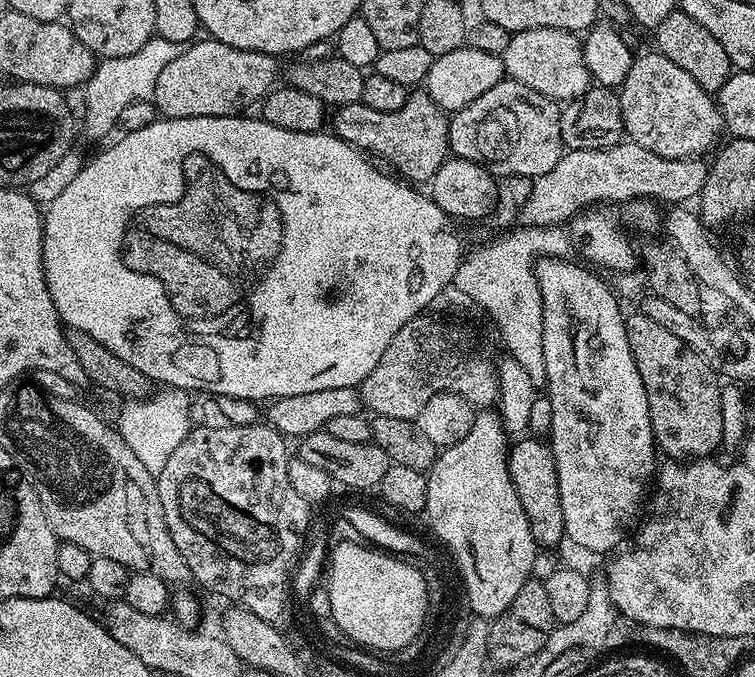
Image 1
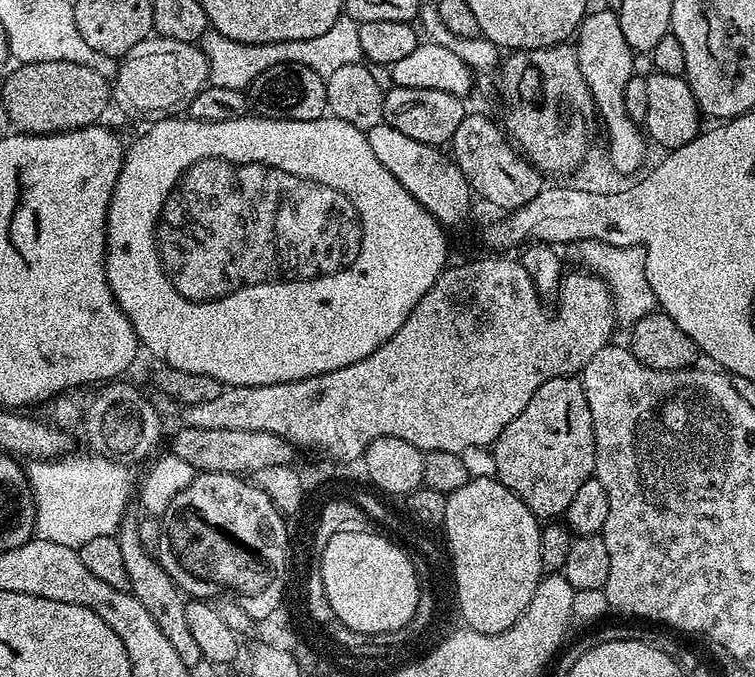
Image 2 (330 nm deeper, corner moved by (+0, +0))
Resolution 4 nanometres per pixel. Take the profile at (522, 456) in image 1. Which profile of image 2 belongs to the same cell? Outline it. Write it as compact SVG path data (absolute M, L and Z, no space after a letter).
M559 376L538 386L534 398L530 398L530 403L526 405L526 410L522 410L522 414L518 414L518 418L514 418L514 422L510 422L506 430L502 430L496 443L491 445L491 452L492 460L496 463L495 479L505 484L531 512L544 522L563 517L570 502L574 501L574 494L596 471L594 422L590 418L590 406L579 379Z

